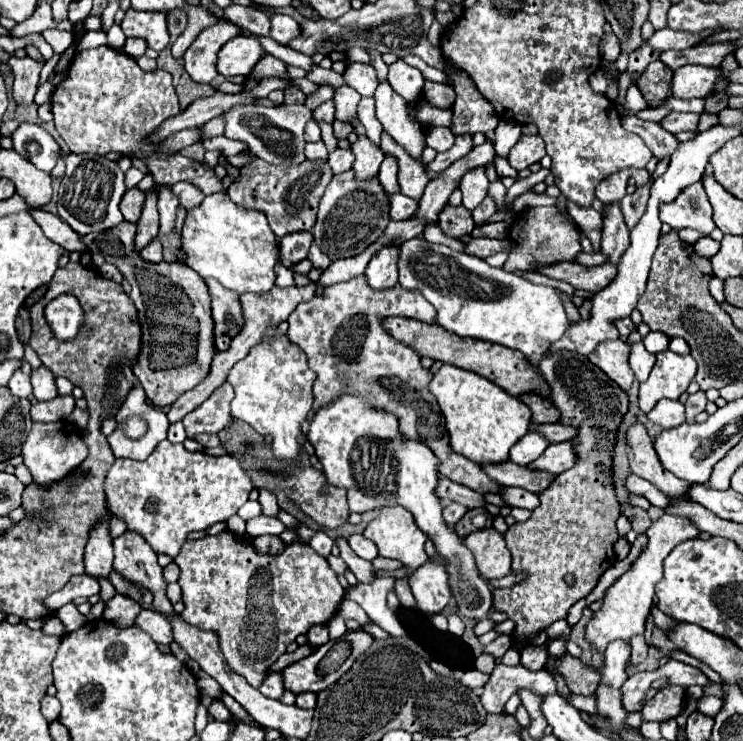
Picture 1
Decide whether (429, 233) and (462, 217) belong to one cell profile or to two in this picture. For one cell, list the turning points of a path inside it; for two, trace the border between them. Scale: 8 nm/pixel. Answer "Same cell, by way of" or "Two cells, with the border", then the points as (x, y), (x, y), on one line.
Two cells, with the border (438, 221), (440, 228), (444, 231), (444, 234), (454, 238)

